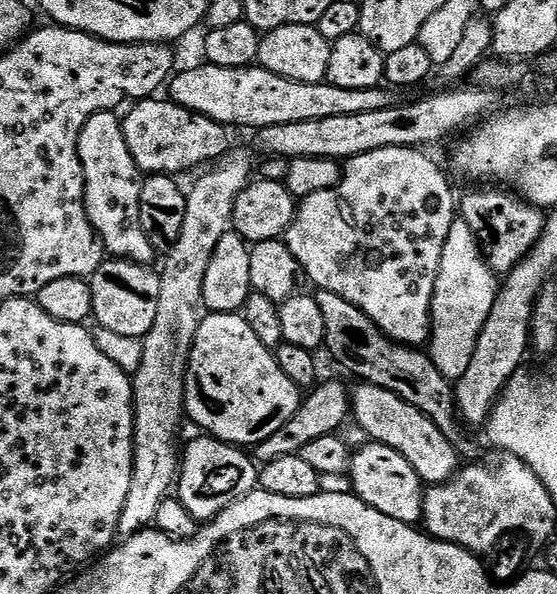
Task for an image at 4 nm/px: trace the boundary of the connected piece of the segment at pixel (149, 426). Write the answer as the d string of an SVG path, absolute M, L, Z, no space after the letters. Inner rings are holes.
M234 158L231 162L222 160L210 170L186 194L186 207L181 207L180 221L176 226L176 237L169 250L165 251L166 263L160 269L160 300L156 308L156 320L152 328L141 339L142 359L138 362L138 371L133 371L132 385L134 388L134 471L132 484L127 498L130 506L124 504L126 518L118 518L117 526L126 526L126 536L137 534L134 526L141 530L147 529L155 521L159 506L175 489L178 468L180 465L180 442L178 446L178 425L184 422L184 347L191 337L192 331L200 321L200 303L202 301L202 285L204 272L208 268L208 260L220 244L220 240L231 229L230 213L233 210L236 196L251 181L252 166L242 158Z

